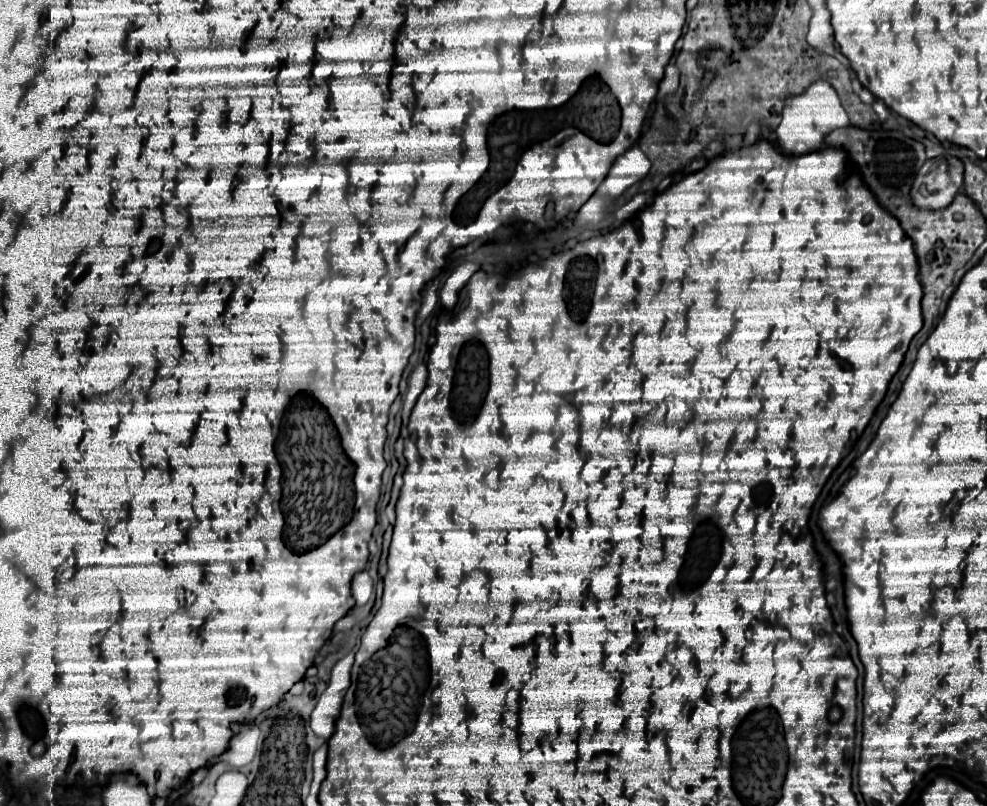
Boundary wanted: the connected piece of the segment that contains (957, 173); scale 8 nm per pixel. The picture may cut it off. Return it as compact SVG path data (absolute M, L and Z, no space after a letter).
M951 155L927 161L911 187L911 201L919 209L945 209L963 185L963 163Z

